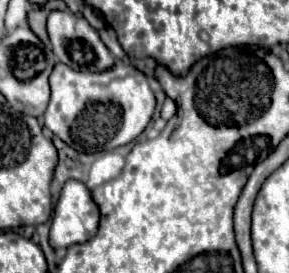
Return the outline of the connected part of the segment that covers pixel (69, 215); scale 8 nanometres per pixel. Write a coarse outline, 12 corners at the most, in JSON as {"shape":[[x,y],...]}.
{"shape":[[67,180],[55,206],[49,244],[85,244],[99,208],[87,186]]}

